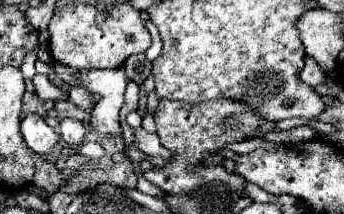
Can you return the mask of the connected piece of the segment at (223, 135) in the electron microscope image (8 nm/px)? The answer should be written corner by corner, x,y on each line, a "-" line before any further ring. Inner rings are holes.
163,98
159,100
153,116
155,116
155,126
157,126
161,144
171,152
171,160
157,170
155,168
143,170
143,176
149,182
159,186
167,194
183,194
199,186
207,186
207,184
216,186
226,183
227,188
235,188
235,194
245,196
243,177
229,174
222,165
203,164
203,154
215,154
223,150
227,144
253,138
263,124
263,118
259,118
255,110
247,110
243,102
231,102
231,98
217,98
201,104
175,102
175,100

